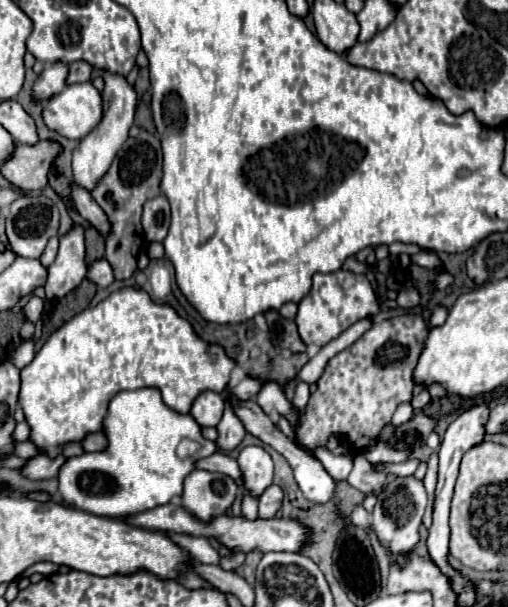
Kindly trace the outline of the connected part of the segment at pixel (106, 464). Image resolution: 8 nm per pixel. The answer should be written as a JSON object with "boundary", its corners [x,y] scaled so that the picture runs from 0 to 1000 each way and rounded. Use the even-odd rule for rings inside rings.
{"boundary":[[[307,639],[232,646],[217,662],[213,682],[205,689],[201,715],[213,725],[213,735],[201,745],[165,745],[157,751],[134,755],[122,764],[114,778],[114,794],[118,794],[114,807],[130,830],[177,847],[213,850],[213,853],[272,847],[272,843],[331,830],[343,817],[358,817],[358,794],[382,774],[382,764],[421,745],[421,731],[398,718],[398,705],[386,699],[386,692],[374,682],[350,682],[339,672],[331,672],[319,662],[319,652]],[[358,722],[386,725],[398,735],[386,751],[370,758],[354,758],[346,751],[346,735],[354,731]]]}

